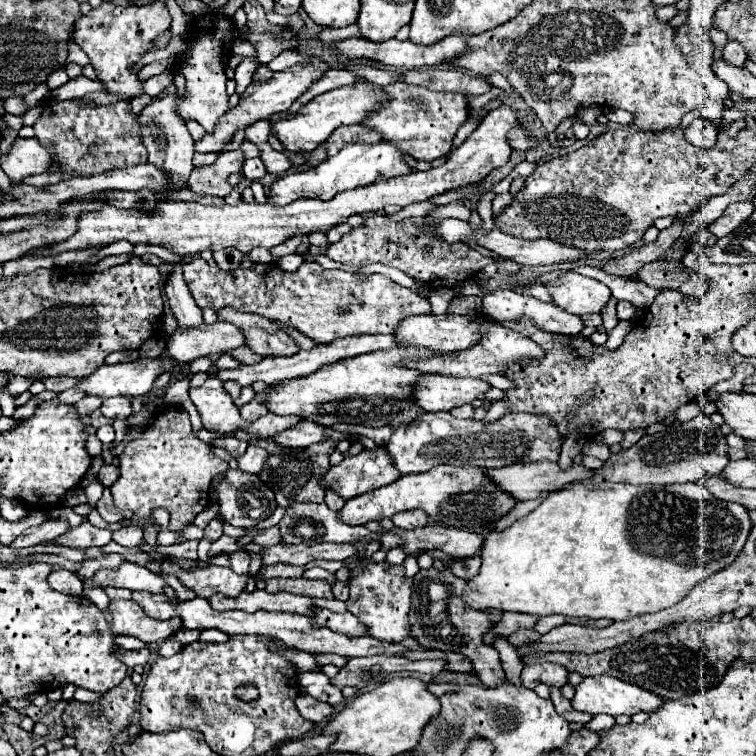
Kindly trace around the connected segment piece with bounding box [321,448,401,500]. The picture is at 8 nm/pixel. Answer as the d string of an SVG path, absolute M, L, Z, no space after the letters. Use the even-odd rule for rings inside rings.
M379 448L379 450L363 450L361 454L357 456L349 456L345 458L339 466L337 466L337 476L331 478L329 474L321 478L321 486L323 490L333 490L335 494L339 494L343 500L351 500L355 496L361 496L365 492L371 492L375 488L381 488L381 486L387 486L391 482L395 482L399 478L399 470L395 470L395 466L391 464L391 458L387 454L385 448Z

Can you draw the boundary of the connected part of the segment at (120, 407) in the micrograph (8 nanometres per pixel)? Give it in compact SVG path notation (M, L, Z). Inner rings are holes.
M115 396L115 398L103 398L101 412L107 418L121 418L127 420L131 416L131 400L127 396Z

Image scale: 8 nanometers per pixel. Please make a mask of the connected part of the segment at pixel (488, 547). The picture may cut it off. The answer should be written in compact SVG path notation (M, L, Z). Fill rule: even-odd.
M575 482L569 488L551 492L533 512L529 512L525 518L519 518L517 522L513 522L501 534L491 532L485 538L483 550L481 550L481 560L483 560L481 570L479 570L479 574L475 578L471 578L467 582L467 588L463 592L463 600L471 608L477 608L477 610L495 608L495 610L503 610L503 612L505 610L509 610L509 612L527 612L527 614L537 614L537 616L563 614L563 616L579 616L579 618L585 616L585 618L627 620L631 616L645 614L645 612L657 612L657 610L663 610L667 606L673 606L673 604L681 602L681 598L687 596L693 586L697 586L707 576L715 574L719 568L723 568L723 566L727 566L729 562L735 560L739 550L745 546L749 530L751 530L751 520L749 520L747 510L743 506L739 506L739 504L715 498L713 494L709 494L709 490L701 482L669 484L669 486L653 486L653 484L633 486L633 484L613 484L613 482L603 482L603 486L595 486L595 484L585 486L583 482ZM645 542L663 544L661 550L665 550L665 554L661 556L661 554L655 554L655 552L643 552L641 546Z

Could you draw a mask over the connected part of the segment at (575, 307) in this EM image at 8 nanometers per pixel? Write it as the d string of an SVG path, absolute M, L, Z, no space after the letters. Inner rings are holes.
M567 272L549 286L553 302L571 314L593 314L601 312L611 298L609 288L589 276Z

